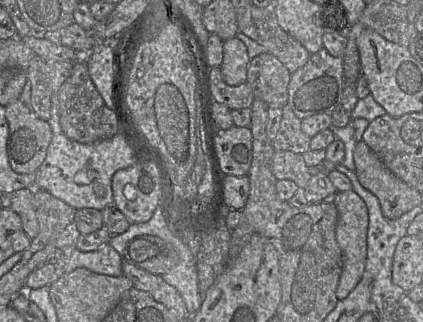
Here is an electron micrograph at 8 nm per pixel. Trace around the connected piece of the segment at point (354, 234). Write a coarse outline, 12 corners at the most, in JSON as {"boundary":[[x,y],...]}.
{"boundary":[[354,191],[337,192],[336,240],[343,267],[336,289],[346,298],[367,260],[368,209]]}

